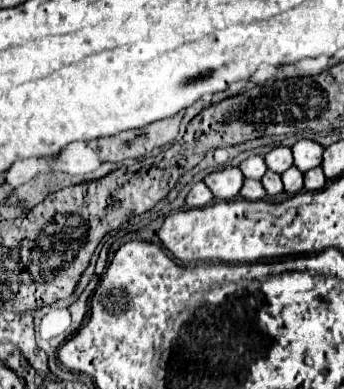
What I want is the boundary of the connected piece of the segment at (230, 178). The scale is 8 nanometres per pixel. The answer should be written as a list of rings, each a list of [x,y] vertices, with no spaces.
[[[221,168],[211,172],[205,178],[205,184],[211,188],[213,196],[219,200],[231,200],[239,194],[241,186],[243,186],[243,174],[239,172],[239,168]]]

